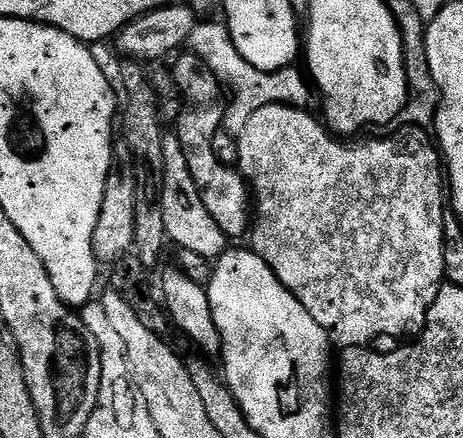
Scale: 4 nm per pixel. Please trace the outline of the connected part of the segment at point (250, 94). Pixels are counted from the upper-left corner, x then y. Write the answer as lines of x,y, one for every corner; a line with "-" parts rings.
206,20
193,28
187,42
187,49
188,52
199,55
199,59
203,59
203,63
207,63
207,67
211,67
211,71
215,71
222,86
228,92
229,89
233,92
233,98
230,96
225,106
223,122
225,130
234,135
241,134
243,127
247,127
247,119
251,119
251,115
255,115
255,111
259,111
259,107
268,105
308,106
311,85
302,70
301,74
297,67
290,67
268,73
259,71
259,67
251,67
251,63
247,63
247,59
243,59
243,55
239,55
229,34
228,24
222,23
220,20
218,20
219,22
213,20

